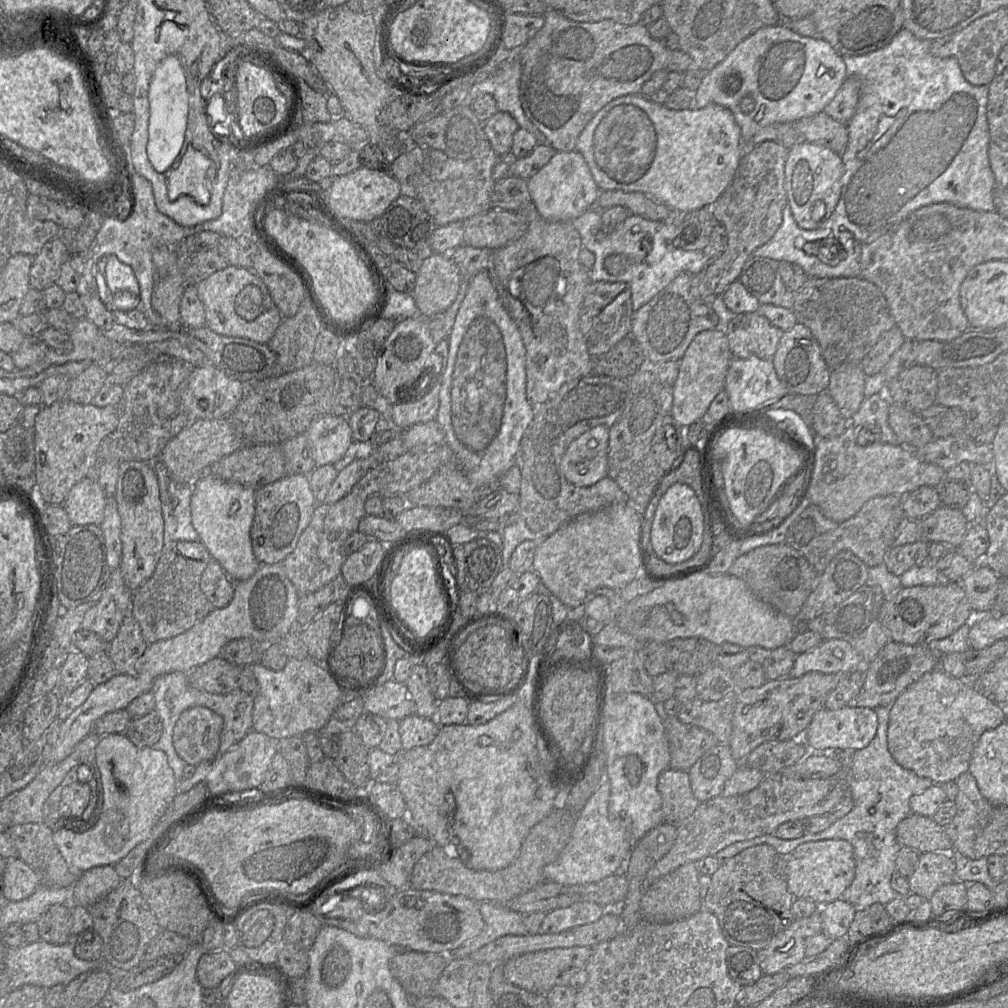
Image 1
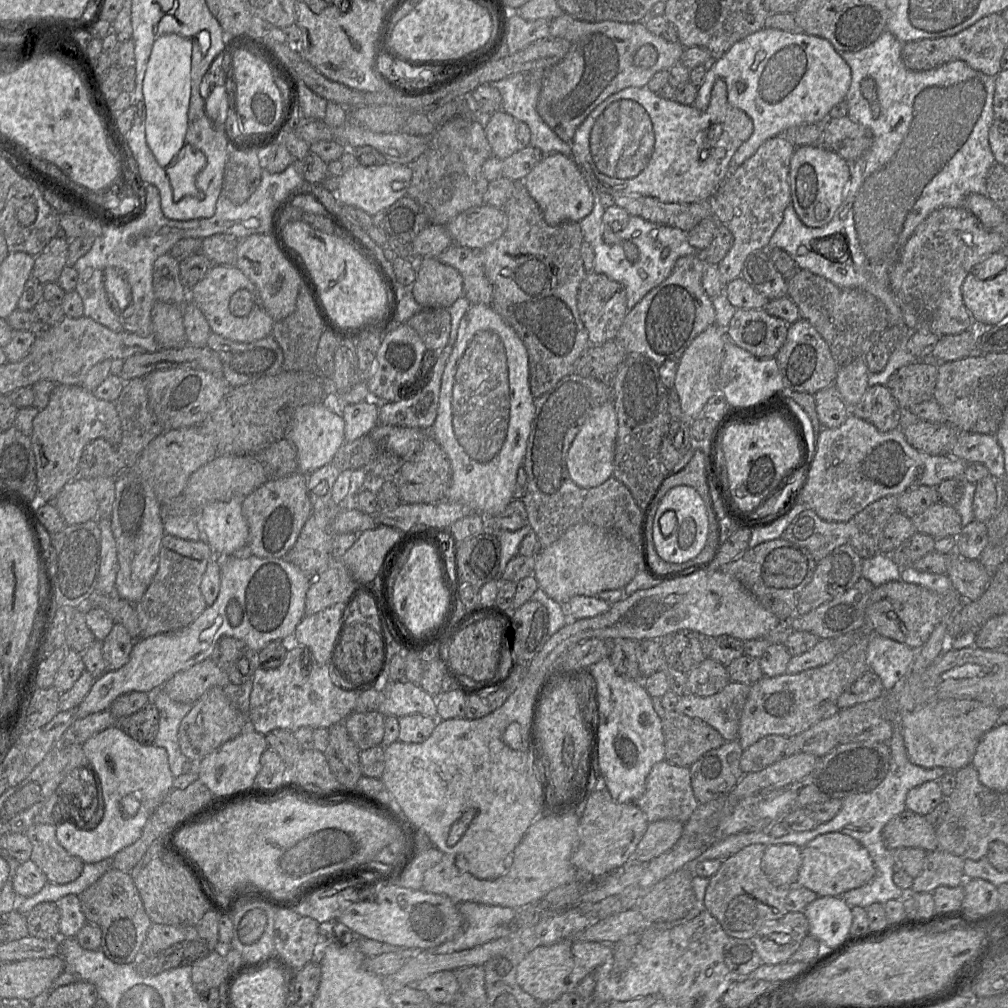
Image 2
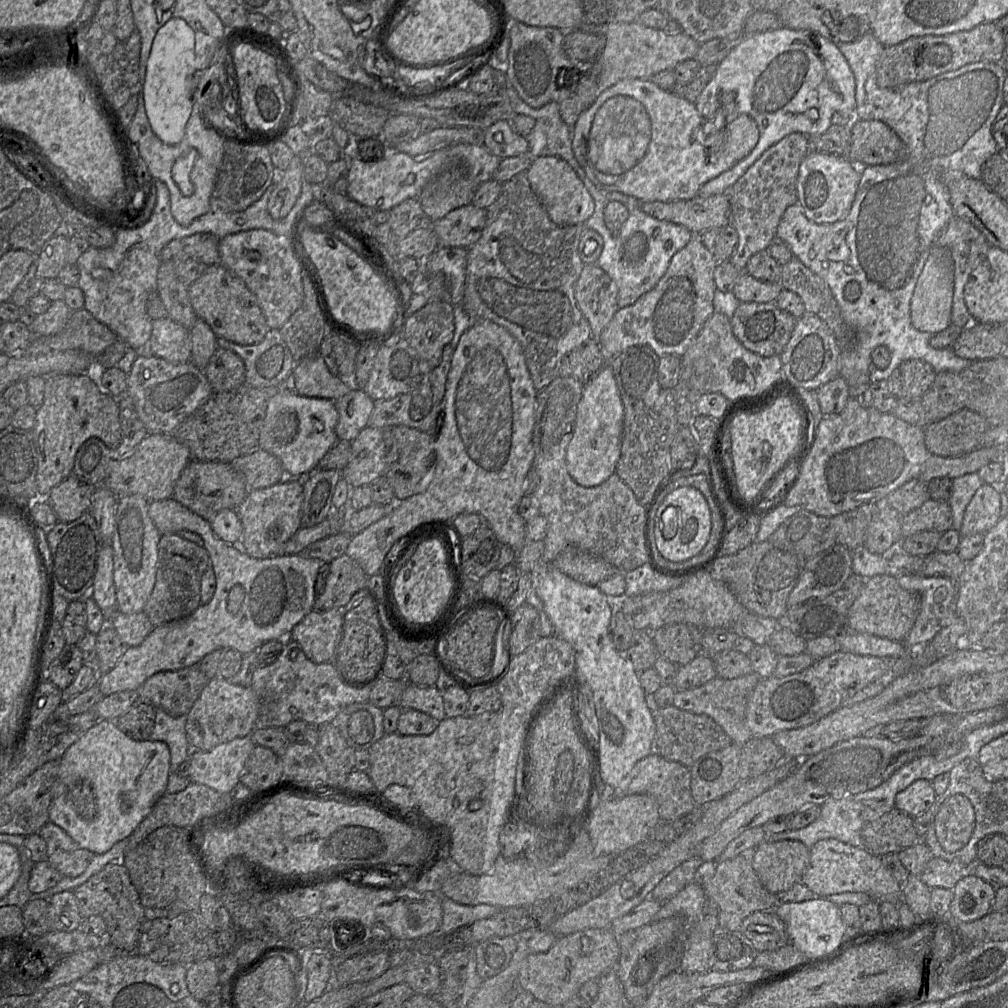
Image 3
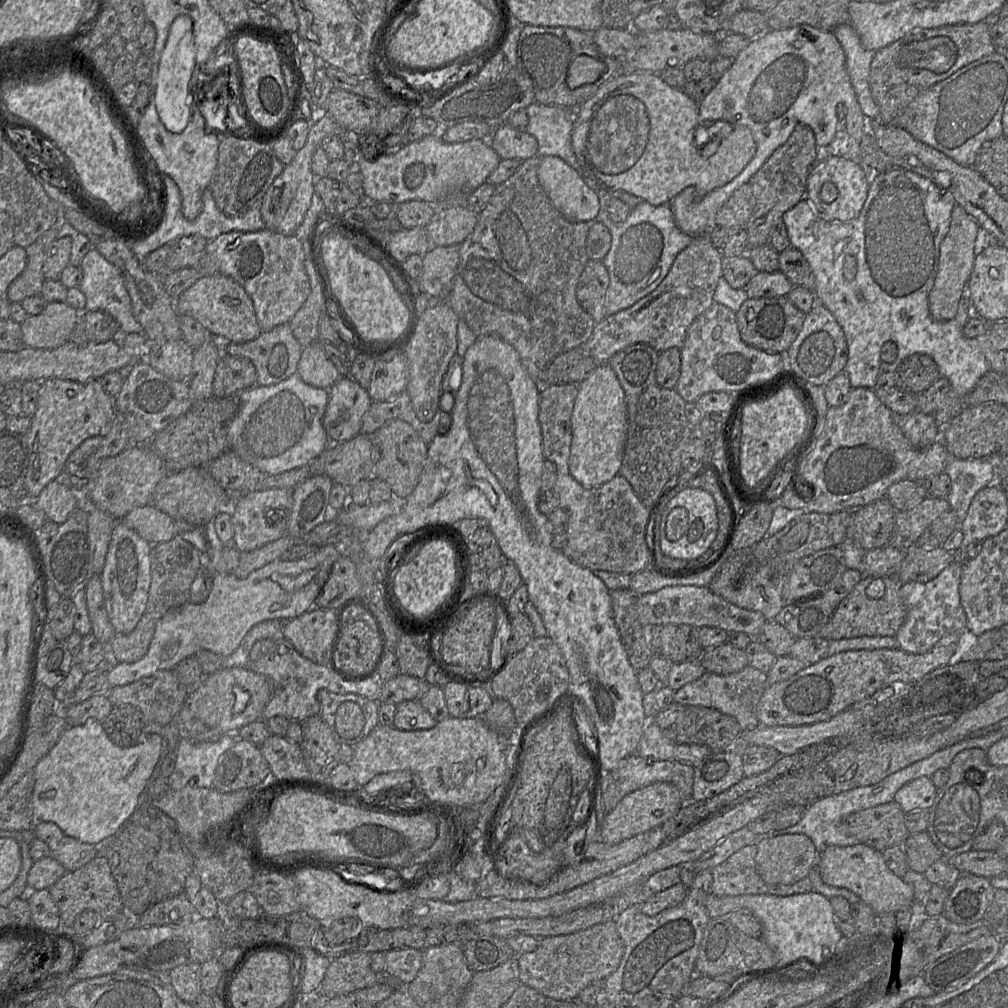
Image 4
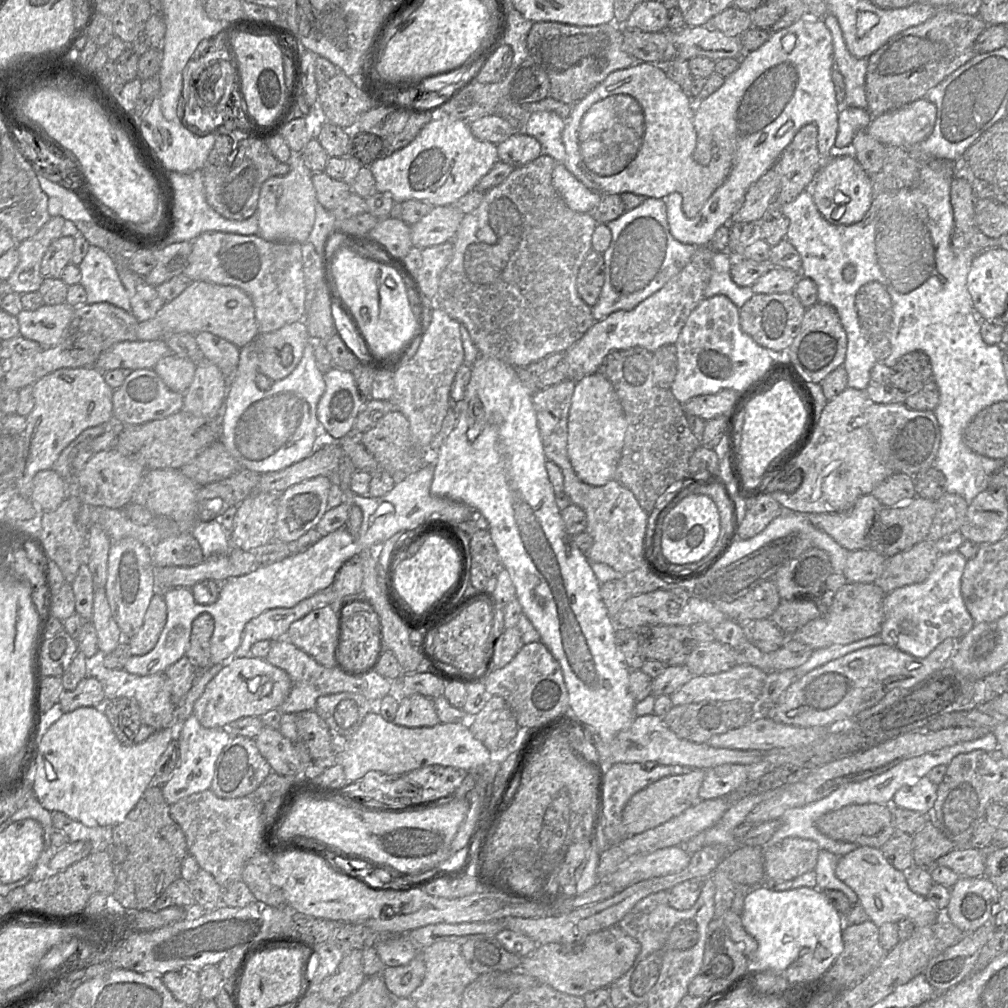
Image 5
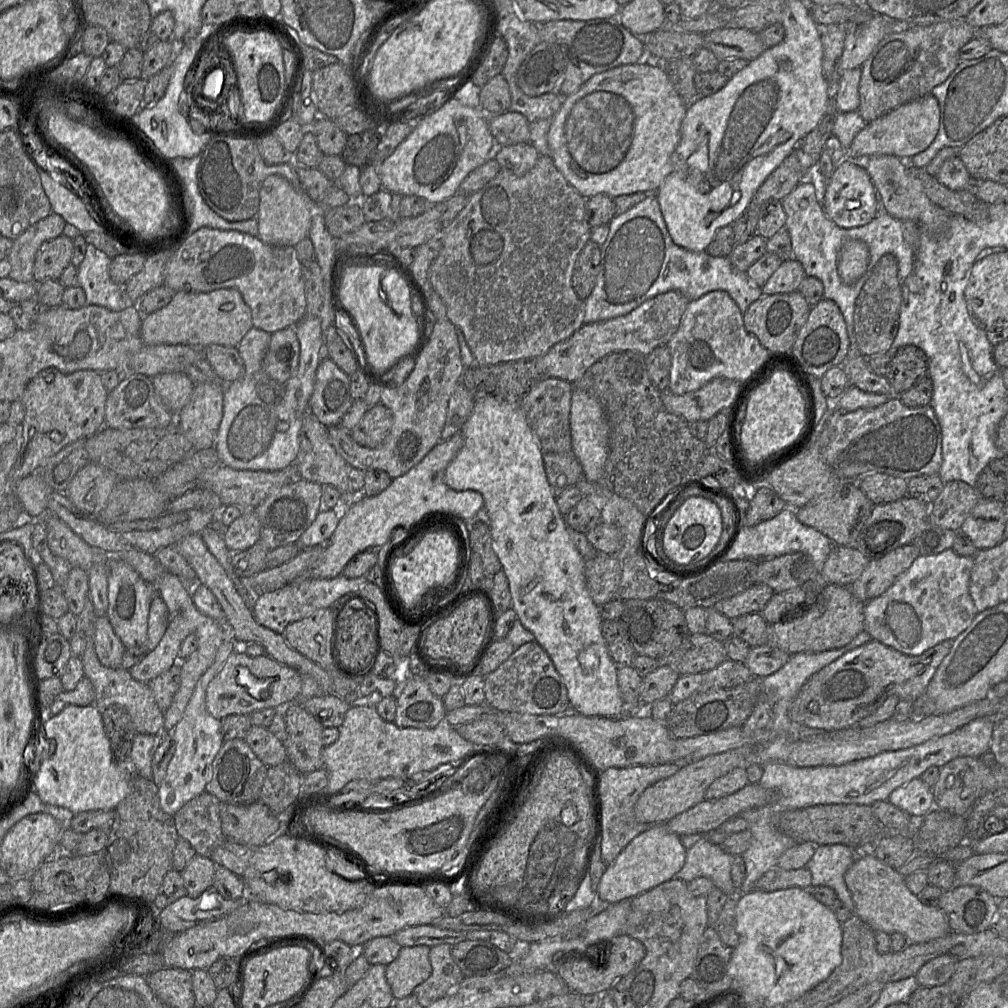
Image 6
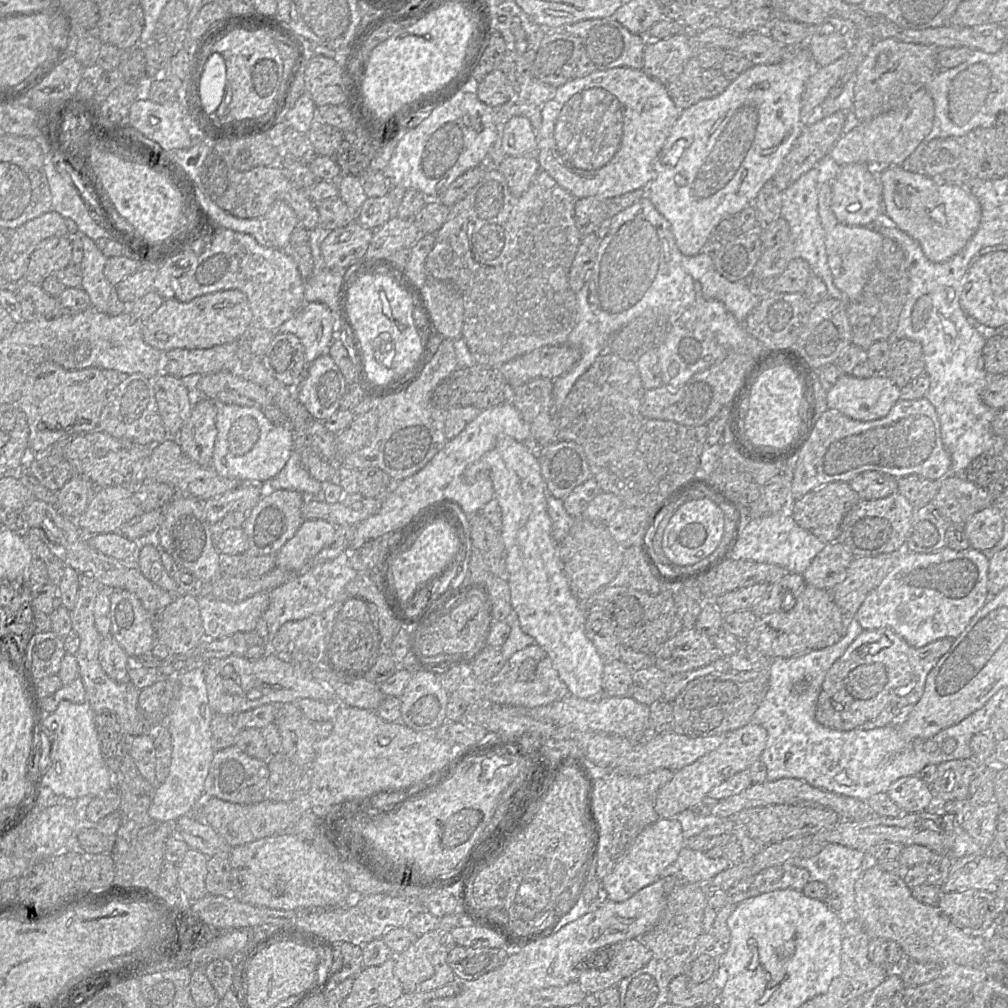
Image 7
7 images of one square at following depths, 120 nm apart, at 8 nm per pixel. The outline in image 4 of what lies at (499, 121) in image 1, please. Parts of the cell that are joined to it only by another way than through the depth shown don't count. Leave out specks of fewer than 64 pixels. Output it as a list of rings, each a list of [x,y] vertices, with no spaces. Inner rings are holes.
[[[508,124],[494,129],[488,139],[490,146],[502,159],[525,161],[538,154],[538,142],[526,131],[519,131]]]

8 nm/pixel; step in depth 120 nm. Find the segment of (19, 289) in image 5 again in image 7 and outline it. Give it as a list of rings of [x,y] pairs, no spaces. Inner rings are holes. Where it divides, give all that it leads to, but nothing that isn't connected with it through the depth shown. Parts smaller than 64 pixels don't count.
[[[54,210],[36,217],[8,234],[9,250],[4,259],[4,287],[24,281],[30,256],[37,245],[49,238],[68,236],[65,218]]]

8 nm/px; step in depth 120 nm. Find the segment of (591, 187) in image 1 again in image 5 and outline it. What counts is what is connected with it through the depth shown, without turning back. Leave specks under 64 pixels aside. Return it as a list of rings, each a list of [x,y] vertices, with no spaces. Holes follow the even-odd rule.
[[[556,163],[552,172],[552,184],[566,205],[579,213],[592,213],[601,196],[589,190],[563,163]]]

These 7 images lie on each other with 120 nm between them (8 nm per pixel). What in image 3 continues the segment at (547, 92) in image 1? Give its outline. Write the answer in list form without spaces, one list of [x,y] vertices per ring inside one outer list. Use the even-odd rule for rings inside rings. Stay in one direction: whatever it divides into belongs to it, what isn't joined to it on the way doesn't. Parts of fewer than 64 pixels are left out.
[[[584,22],[580,29],[587,33],[602,35],[605,47],[593,62],[592,68],[581,77],[575,92],[559,103],[562,121],[573,127],[578,117],[587,110],[606,89],[623,79],[650,80],[656,74],[673,70],[685,60],[694,59],[699,43],[687,34],[667,35],[663,30],[643,26],[638,22],[593,24]]]

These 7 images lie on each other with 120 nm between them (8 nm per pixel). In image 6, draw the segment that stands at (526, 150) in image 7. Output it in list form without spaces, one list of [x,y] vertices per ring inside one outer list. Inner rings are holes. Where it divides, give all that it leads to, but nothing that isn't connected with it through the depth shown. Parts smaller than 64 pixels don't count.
[[[509,111],[488,121],[489,130],[498,146],[529,142],[529,124],[521,113]]]

